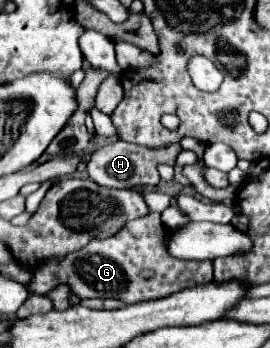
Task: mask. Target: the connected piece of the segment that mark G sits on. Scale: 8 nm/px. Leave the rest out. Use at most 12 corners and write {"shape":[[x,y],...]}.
{"shape":[[161,213],[43,265],[31,295],[67,283],[81,299],[141,303],[213,281],[179,261]]}

